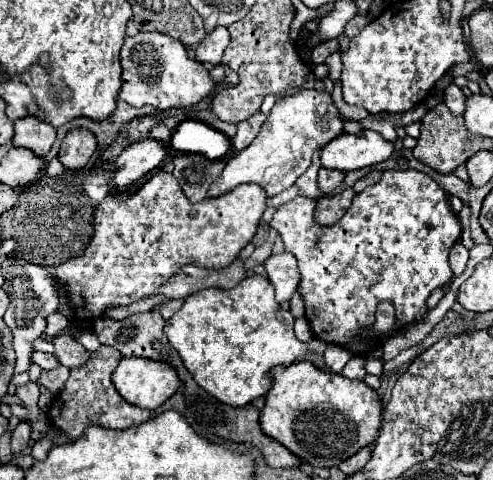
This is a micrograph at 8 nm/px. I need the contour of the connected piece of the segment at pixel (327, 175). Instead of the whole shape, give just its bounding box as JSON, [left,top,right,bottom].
[319,168,345,194]

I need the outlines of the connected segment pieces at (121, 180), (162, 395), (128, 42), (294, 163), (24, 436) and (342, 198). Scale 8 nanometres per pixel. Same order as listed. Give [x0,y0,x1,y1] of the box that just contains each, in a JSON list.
[[115,138,169,190],[113,358,179,410],[119,32,215,110],[207,88,345,196],[11,422,31,454],[313,188,355,226]]

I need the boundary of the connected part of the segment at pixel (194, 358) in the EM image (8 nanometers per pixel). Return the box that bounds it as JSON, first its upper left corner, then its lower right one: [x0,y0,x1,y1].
[163,274,335,408]

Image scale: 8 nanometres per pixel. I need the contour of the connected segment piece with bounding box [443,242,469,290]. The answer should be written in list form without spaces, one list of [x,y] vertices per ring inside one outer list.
[[[457,242],[457,244],[451,248],[451,254],[449,254],[449,266],[451,266],[451,270],[453,270],[453,278],[443,286],[443,290],[449,290],[449,288],[451,288],[451,282],[453,282],[457,276],[461,276],[461,272],[465,270],[467,258],[469,258],[467,248],[465,248],[461,242]]]

